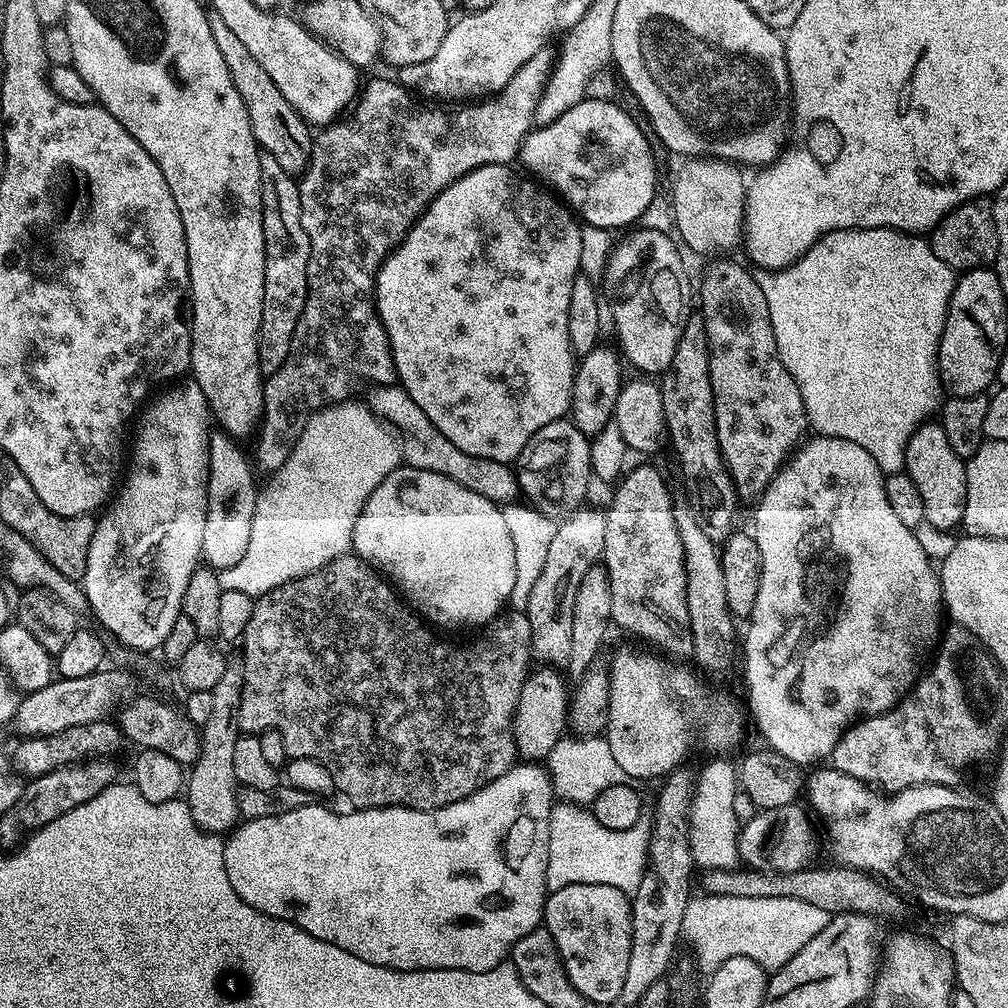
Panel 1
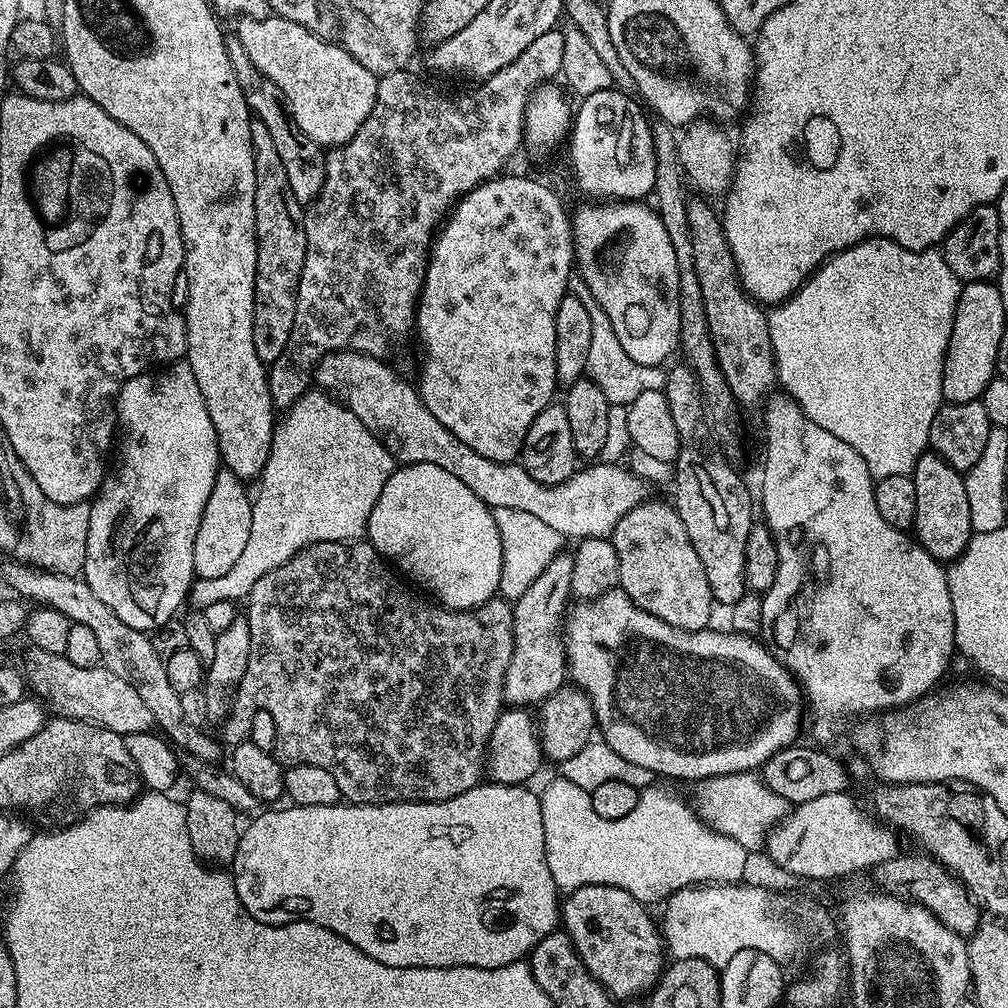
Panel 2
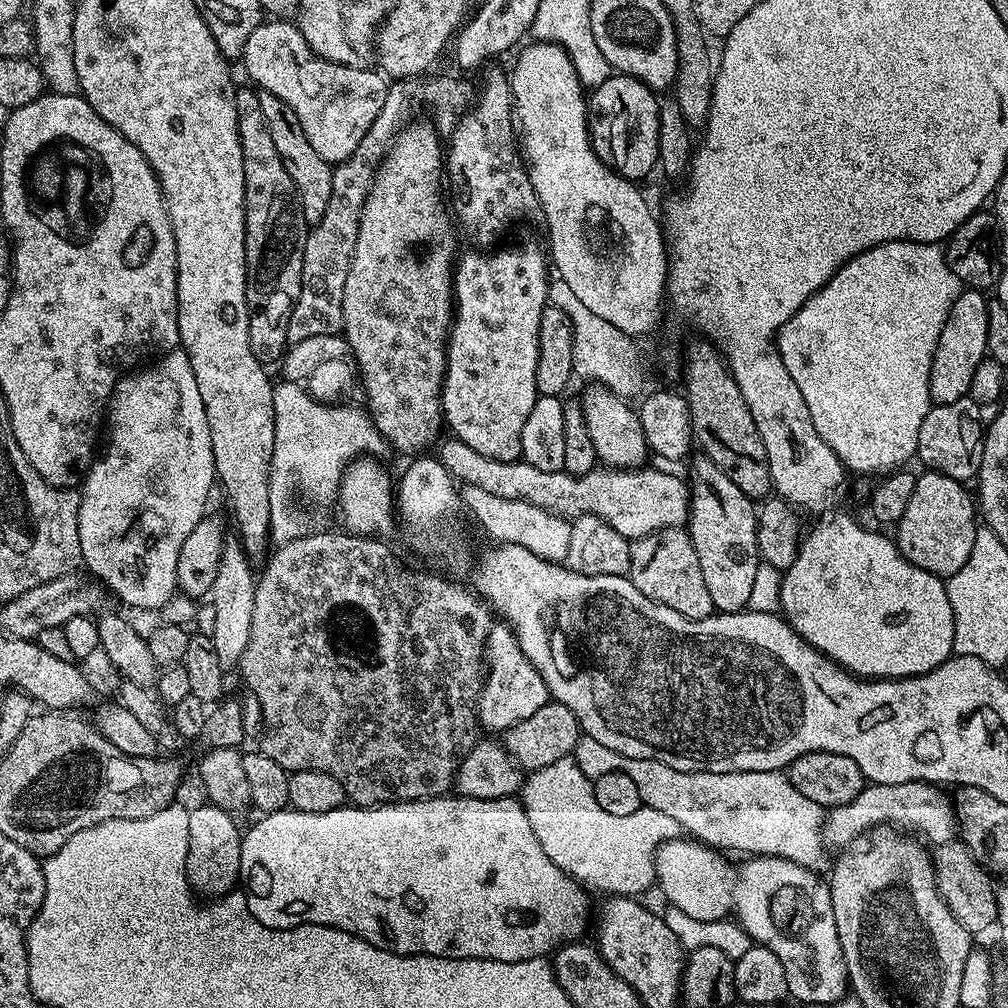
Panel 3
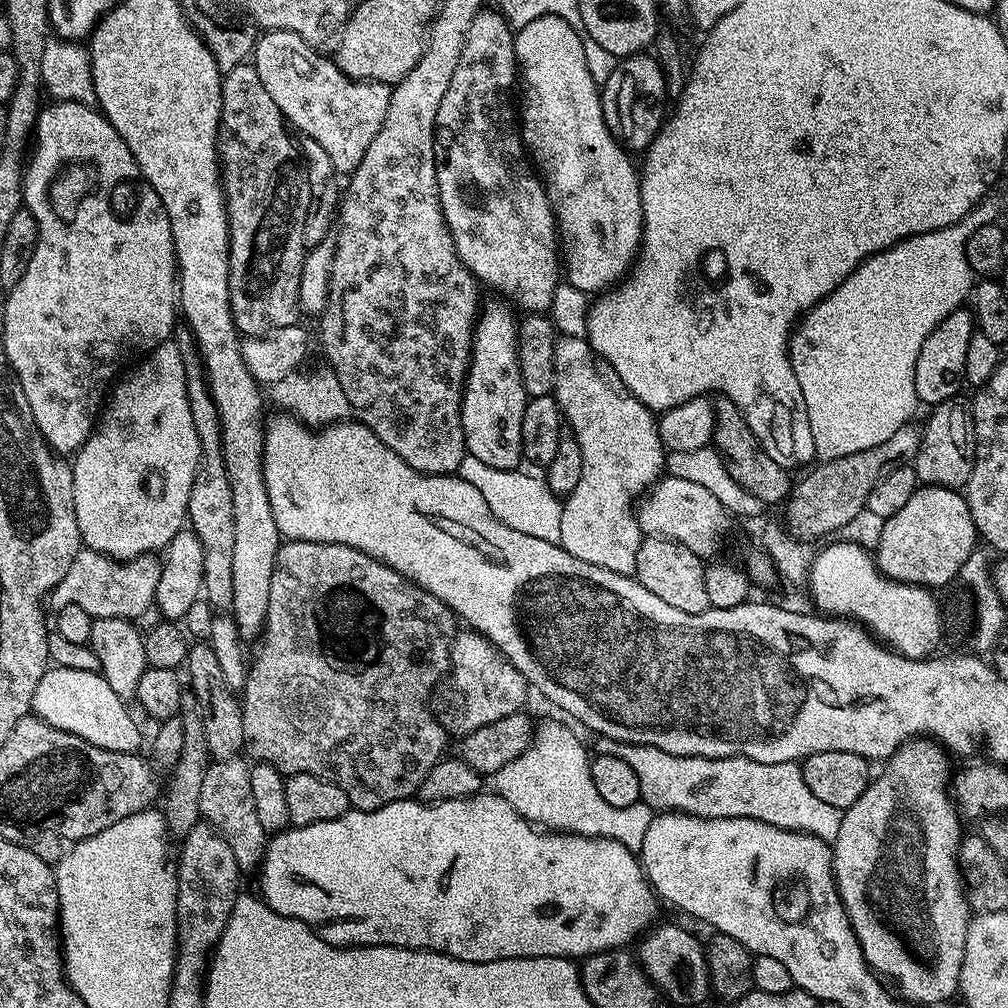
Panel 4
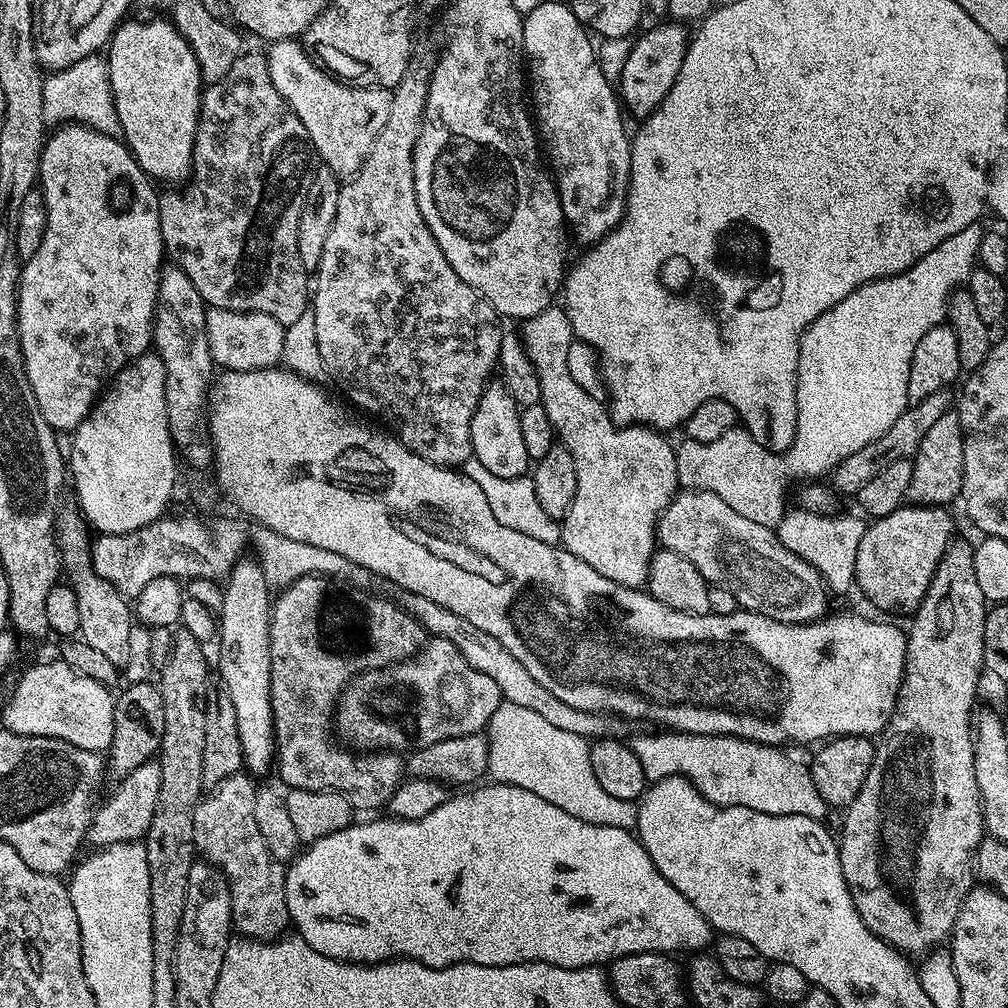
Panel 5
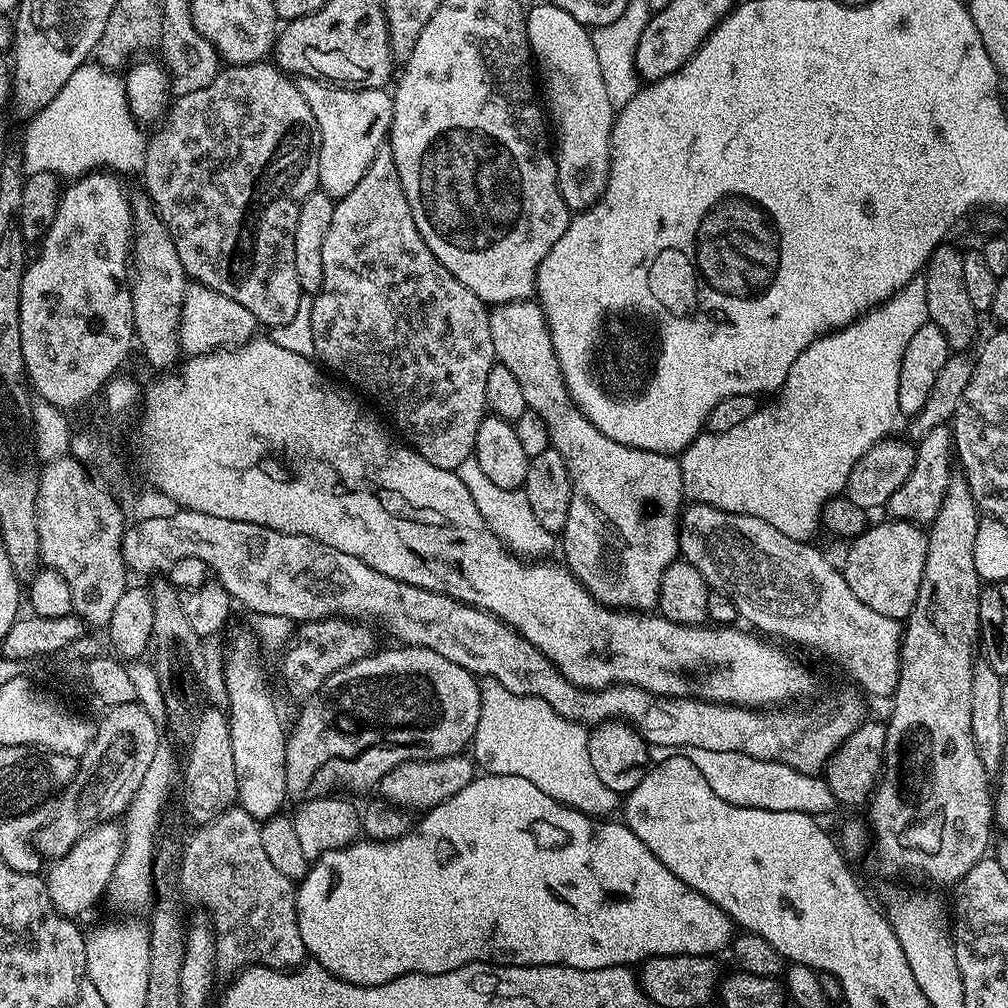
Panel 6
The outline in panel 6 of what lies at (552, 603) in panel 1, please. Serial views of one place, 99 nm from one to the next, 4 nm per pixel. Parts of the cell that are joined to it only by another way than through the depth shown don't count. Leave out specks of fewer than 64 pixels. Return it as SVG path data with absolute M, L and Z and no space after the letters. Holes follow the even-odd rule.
M407 646L395 647L388 648L385 652L377 650L371 656L362 658L358 662L330 674L330 678L326 678L326 682L322 682L322 686L318 686L316 693L299 705L300 717L297 718L293 728L291 725L286 742L286 790L289 801L303 802L319 796L330 796L340 790L343 784L348 788L368 788L371 784L373 787L379 785L380 779L390 770L394 770L394 766L402 766L402 762L458 756L471 745L472 735L478 730L478 718L482 710L481 681L462 666L450 662L450 658L442 658L442 654L434 654L434 650Z

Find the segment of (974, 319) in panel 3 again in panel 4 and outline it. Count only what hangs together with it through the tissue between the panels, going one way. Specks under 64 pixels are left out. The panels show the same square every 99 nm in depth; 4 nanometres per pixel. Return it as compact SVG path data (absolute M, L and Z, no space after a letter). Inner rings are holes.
M964 306L942 318L942 322L930 330L930 338L926 338L926 342L922 342L922 350L918 350L918 366L914 366L914 390L921 405L935 406L943 400L951 400L959 388L965 387L966 350L973 331L974 317Z

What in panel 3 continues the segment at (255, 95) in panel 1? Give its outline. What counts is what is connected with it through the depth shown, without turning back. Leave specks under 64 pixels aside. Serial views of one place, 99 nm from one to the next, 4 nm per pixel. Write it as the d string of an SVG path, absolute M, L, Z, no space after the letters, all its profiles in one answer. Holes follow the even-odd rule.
M261 91L260 105L270 130L270 136L274 138L274 146L278 146L282 162L296 187L297 197L304 210L304 219L308 222L315 221L318 210L323 209L324 205L330 202L333 165L327 164L322 154L318 154L314 146L310 146L310 138L306 138L306 130L302 130L302 122L298 122L298 114L294 114L294 110L290 110L290 106L282 102L282 98Z

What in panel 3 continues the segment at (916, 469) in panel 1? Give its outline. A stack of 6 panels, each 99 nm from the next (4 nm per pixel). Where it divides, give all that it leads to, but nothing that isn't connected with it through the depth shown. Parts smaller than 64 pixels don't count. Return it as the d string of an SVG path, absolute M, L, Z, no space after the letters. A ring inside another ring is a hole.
M921 471L916 477L914 494L910 494L910 502L906 510L902 510L902 518L894 526L894 539L900 553L914 566L926 570L941 578L949 578L965 566L966 560L974 547L975 532L978 527L978 508L974 496L967 492L965 485L954 478L946 478L946 474Z

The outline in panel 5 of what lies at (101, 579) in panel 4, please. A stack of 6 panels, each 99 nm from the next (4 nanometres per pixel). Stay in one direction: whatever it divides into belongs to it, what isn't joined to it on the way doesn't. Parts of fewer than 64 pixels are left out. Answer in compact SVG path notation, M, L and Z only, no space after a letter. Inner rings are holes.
M184 516L181 520L161 518L152 524L126 534L100 534L92 544L92 568L106 582L110 582L125 598L135 598L146 587L146 582L154 582L154 578L174 576L192 578L197 575L196 564L204 564L209 577L224 578L232 571L236 561L241 559L244 547L248 544L248 532L236 520L220 520L212 529L208 529L200 520L192 516Z

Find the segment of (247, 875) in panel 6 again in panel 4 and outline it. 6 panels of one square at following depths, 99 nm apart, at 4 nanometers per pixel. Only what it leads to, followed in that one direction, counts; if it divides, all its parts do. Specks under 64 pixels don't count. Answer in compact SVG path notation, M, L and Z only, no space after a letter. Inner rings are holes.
M240 758L217 759L209 763L202 778L200 795L201 817L217 828L226 842L230 842L230 850L234 850L234 858L241 870L255 869L263 861L266 847L266 833L262 822L258 822L258 810L254 810L248 769L249 765L243 764Z

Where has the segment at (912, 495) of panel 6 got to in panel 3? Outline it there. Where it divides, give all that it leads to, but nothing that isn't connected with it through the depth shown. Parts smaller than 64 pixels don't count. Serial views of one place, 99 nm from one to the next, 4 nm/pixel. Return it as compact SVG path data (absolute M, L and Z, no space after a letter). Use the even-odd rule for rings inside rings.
M969 395L963 396L958 402L933 403L929 407L926 418L922 418L922 430L918 430L916 447L916 456L924 463L923 467L927 471L946 474L946 478L961 482L977 479L986 431L985 421L980 421L980 412L981 405Z

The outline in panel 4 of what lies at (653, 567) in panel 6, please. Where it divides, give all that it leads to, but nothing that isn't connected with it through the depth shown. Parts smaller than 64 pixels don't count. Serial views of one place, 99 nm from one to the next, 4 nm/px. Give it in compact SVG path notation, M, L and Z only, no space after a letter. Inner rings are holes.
M558 340L555 343L554 401L556 400L557 406L560 407L561 414L568 419L567 427L576 437L578 450L582 454L584 463L582 478L578 478L578 486L574 486L574 490L566 497L560 508L562 530L559 545L574 558L582 558L582 562L590 562L594 566L614 570L623 576L632 576L636 570L636 555L642 539L642 533L636 521L634 501L661 479L666 468L666 449L656 429L657 421L652 409L638 402L635 396L628 400L628 404L620 404L620 396L612 396L612 392L608 392L608 388L604 388L604 384L600 384L600 380L592 376L592 371L588 372L589 365L580 368L580 364L572 364L572 352L568 352L572 344L562 344Z

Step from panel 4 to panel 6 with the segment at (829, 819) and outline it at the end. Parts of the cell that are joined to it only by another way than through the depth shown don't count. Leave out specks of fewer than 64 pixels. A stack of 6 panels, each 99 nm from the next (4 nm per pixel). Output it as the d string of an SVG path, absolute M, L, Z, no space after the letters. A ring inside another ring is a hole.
M697 748L691 749L690 759L698 770L702 770L702 778L710 782L710 790L714 790L722 802L730 802L734 806L758 810L794 810L817 818L837 807L834 794L830 794L830 786L824 779L819 775L802 774L794 770L794 766L786 766L782 762L752 758L750 754L741 752Z

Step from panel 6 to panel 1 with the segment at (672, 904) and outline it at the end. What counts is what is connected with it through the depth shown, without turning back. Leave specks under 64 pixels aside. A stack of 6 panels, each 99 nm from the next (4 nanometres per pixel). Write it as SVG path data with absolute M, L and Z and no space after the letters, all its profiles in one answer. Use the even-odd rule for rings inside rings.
M520 762L508 769L506 774L494 778L485 788L479 788L474 794L462 798L453 804L447 804L434 810L414 810L413 808L361 808L348 812L331 812L323 808L323 803L314 802L290 814L278 814L274 818L244 820L224 840L224 861L226 878L234 886L234 894L242 898L254 910L279 920L288 920L298 925L306 934L322 938L350 954L362 958L379 968L393 968L396 972L417 972L431 968L446 970L466 970L467 972L485 972L505 963L509 959L512 947L518 938L526 938L530 930L541 927L544 918L544 901L548 898L548 823L552 813L554 793L548 773L539 763Z

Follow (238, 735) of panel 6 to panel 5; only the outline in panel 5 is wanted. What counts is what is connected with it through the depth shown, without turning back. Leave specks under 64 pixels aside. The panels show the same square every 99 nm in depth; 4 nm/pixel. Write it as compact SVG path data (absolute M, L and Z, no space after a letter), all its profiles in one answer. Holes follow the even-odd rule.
M241 558L236 561L223 585L224 599L218 615L220 674L218 680L228 687L238 720L238 735L244 755L243 767L253 777L271 773L276 758L274 718L270 702L270 622L273 593L262 574L260 561Z

